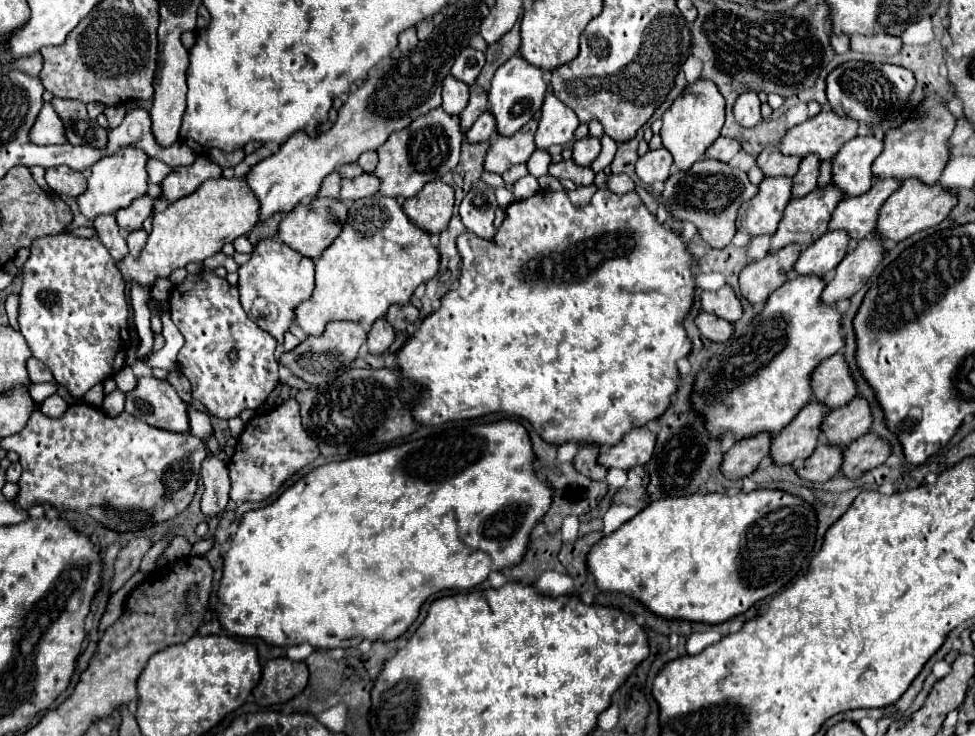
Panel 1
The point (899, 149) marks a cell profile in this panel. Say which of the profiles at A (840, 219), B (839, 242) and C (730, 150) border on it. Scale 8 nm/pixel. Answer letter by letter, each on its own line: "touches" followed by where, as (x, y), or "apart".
A: touches (889, 178)
B: apart
C: apart

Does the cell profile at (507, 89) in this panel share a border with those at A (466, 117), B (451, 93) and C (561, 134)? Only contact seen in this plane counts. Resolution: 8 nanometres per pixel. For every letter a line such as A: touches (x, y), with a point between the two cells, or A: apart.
A: touches (488, 100)
B: apart
C: touches (542, 101)

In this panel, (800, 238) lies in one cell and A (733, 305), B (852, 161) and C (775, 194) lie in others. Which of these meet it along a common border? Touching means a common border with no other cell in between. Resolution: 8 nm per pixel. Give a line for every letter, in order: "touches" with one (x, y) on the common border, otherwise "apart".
A: apart
B: touches (838, 189)
C: touches (781, 217)

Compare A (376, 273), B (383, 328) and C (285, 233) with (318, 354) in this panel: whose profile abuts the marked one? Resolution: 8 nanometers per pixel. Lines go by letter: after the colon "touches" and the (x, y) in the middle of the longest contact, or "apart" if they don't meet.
A: touches (339, 320)
B: touches (366, 336)
C: apart

